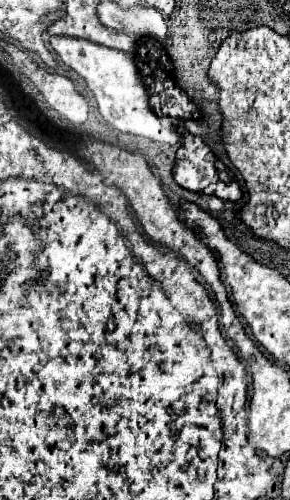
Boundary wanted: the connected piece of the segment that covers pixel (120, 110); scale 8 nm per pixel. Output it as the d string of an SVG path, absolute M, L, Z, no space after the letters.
M52 36L50 38L52 50L60 56L60 60L70 66L92 90L98 110L102 118L114 126L120 132L128 132L134 136L144 136L160 144L176 146L180 144L180 134L176 132L172 120L158 118L150 108L150 96L144 86L144 80L136 68L136 62L132 56L124 52L116 52L112 48L104 48L100 44L92 44L88 40L64 40L64 36Z

